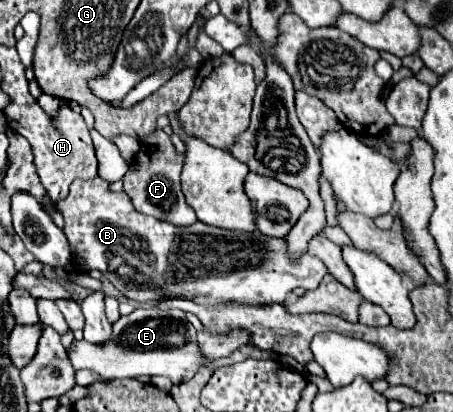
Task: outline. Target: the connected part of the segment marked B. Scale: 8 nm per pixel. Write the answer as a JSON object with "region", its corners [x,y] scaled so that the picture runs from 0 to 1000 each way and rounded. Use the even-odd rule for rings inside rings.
{"region":[[[212,427],[208,437],[168,437],[168,442],[159,442],[159,451],[155,451],[155,471],[146,476],[146,481],[137,481],[132,490],[124,490],[124,505],[137,515],[137,524],[141,524],[141,568],[146,568],[146,578],[150,578],[150,587],[155,587],[155,602],[159,602],[159,631],[155,631],[155,641],[141,650],[141,660],[146,660],[146,680],[150,684],[163,684],[163,675],[177,665],[177,660],[185,660],[185,665],[194,665],[199,655],[221,655],[274,718],[283,718],[283,723],[296,723],[296,728],[309,728],[309,733],[340,733],[340,728],[353,728],[353,723],[380,723],[380,718],[389,718],[389,723],[419,723],[419,728],[428,728],[428,733],[442,733],[442,738],[459,738],[459,743],[472,743],[472,738],[499,738],[499,733],[530,733],[530,738],[605,738],[605,733],[627,733],[631,728],[631,714],[636,709],[645,709],[649,699],[671,699],[671,704],[693,704],[702,689],[706,689],[706,680],[711,680],[711,670],[724,660],[720,655],[720,646],[715,646],[715,636],[711,631],[702,631],[698,621],[684,621],[684,617],[662,617],[658,626],[645,626],[640,617],[636,617],[636,583],[631,578],[592,578],[592,573],[583,573],[583,568],[574,568],[570,558],[561,558],[556,568],[539,568],[534,558],[486,558],[481,549],[459,549],[459,544],[450,544],[450,539],[433,539],[433,544],[424,544],[424,549],[415,549],[415,553],[393,553],[393,549],[384,549],[384,544],[371,544],[371,539],[362,539],[362,534],[349,534],[349,529],[336,529],[336,524],[322,524],[322,519],[309,519],[296,500],[291,500],[291,485],[283,481],[283,471],[274,471],[274,466],[247,466],[243,461],[243,442],[234,442],[234,437],[225,437],[221,427]],[[252,626],[260,626],[260,636],[269,641],[269,631],[287,646],[287,660],[260,660],[260,636],[252,631]]]}

